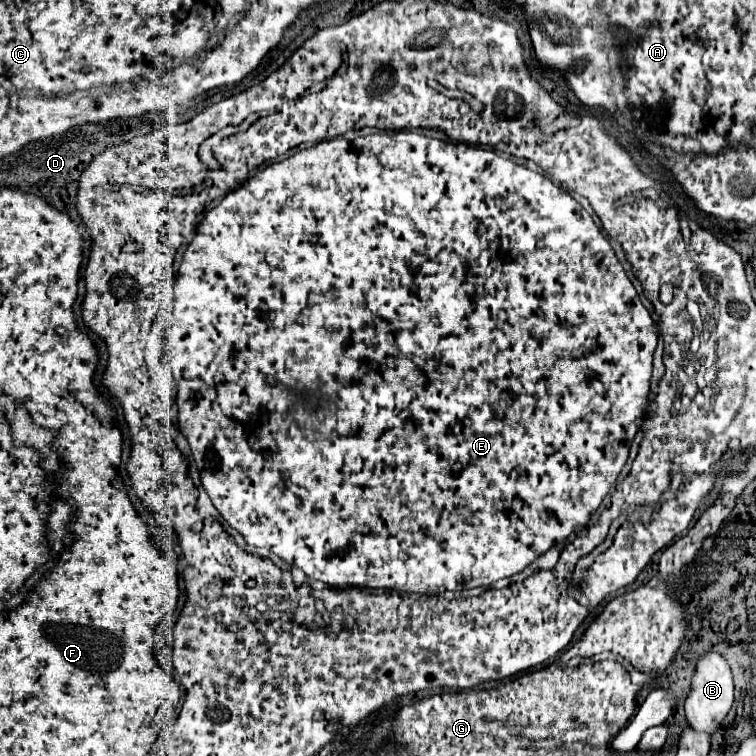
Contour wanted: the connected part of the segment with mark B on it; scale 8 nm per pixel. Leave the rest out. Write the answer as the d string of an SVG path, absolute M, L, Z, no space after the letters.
M709 651L697 661L697 667L695 667L695 673L693 673L693 679L691 679L691 689L689 689L689 695L685 699L687 721L697 731L713 733L713 731L719 729L719 725L725 719L725 715L731 709L731 705L733 705L731 669L729 669L727 661L719 653Z

